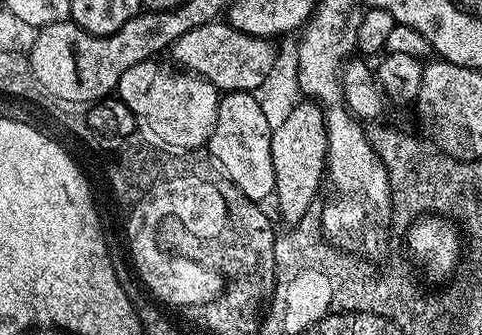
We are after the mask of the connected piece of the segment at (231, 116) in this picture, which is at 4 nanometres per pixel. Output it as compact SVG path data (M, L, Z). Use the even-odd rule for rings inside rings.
M227 92L218 99L215 126L211 130L207 145L208 155L234 186L238 187L249 200L256 202L264 202L263 200L267 198L269 200L274 195L276 184L275 169L271 160L272 132L273 128L267 124L262 107L255 102L251 92Z

